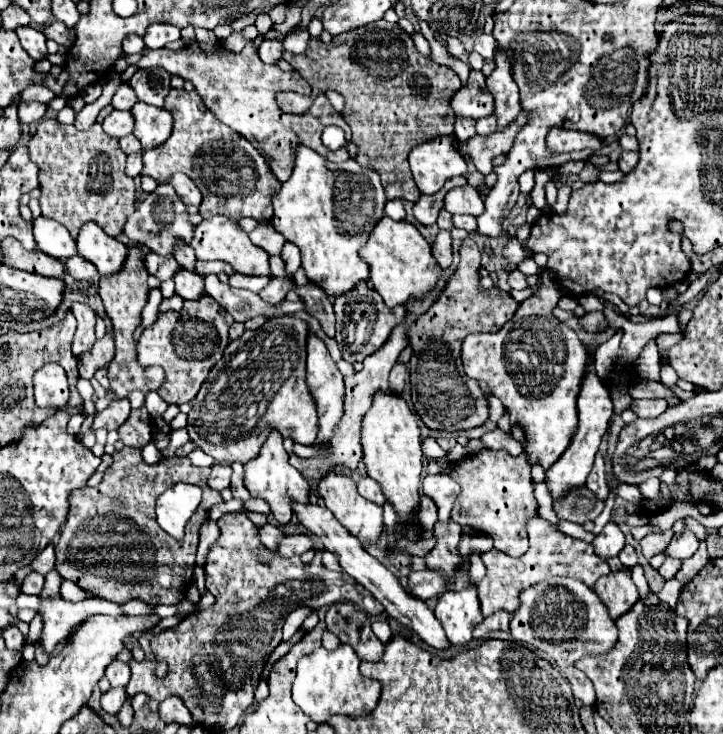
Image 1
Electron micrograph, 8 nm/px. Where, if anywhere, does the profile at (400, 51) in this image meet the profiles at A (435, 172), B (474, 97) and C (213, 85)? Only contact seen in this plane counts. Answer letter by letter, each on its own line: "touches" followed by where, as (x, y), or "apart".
A: touches (409, 163)
B: touches (450, 98)
C: touches (302, 77)

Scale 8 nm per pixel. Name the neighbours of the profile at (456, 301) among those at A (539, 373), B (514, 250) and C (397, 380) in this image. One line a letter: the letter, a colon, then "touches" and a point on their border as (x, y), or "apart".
A: touches (479, 332)
B: apart
C: touches (408, 371)

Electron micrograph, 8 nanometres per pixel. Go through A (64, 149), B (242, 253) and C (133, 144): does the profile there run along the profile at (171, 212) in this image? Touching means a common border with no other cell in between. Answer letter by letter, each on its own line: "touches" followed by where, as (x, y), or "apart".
A: touches (128, 216)
B: touches (192, 234)
C: apart

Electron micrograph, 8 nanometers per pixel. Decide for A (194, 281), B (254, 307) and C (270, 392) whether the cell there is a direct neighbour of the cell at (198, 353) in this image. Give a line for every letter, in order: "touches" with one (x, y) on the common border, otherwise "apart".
A: touches (193, 298)
B: touches (215, 299)
C: touches (222, 353)

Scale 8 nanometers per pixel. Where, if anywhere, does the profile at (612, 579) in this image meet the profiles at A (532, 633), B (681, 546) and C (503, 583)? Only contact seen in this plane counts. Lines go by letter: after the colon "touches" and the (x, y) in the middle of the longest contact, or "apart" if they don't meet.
A: touches (604, 603)
B: apart
C: touches (599, 577)

